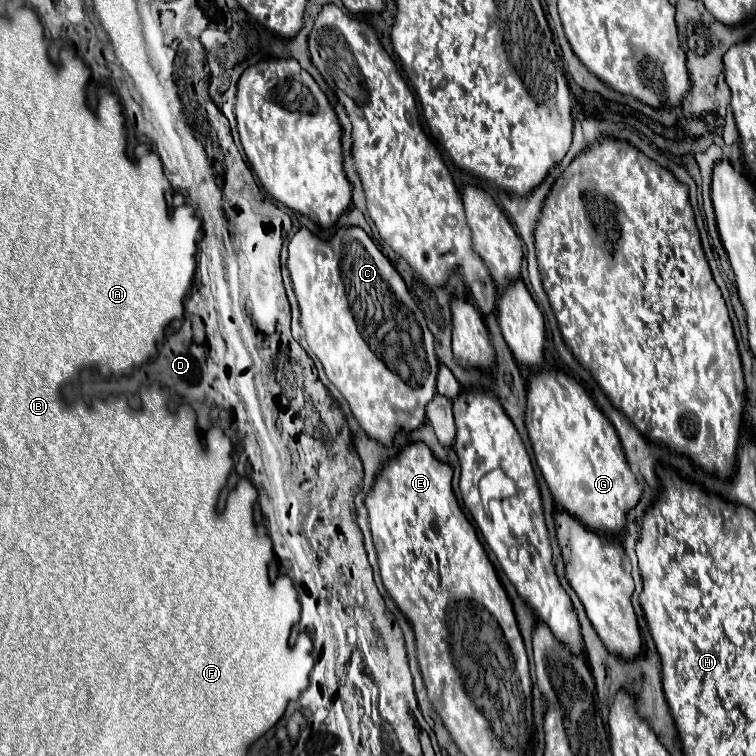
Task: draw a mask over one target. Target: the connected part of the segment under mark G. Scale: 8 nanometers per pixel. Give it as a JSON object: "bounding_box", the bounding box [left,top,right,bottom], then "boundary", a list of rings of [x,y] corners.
{"bounding_box":[526,371,642,533],"boundary":[[[560,371],[536,373],[528,387],[526,427],[554,501],[592,531],[620,533],[626,513],[642,497],[642,485],[628,467],[616,429],[586,389]]]}

